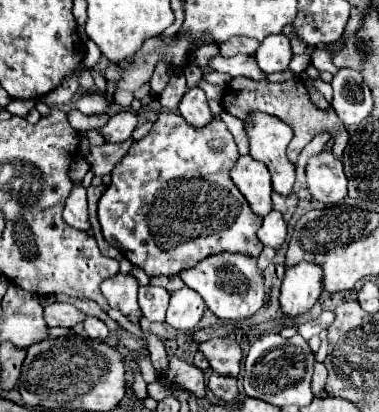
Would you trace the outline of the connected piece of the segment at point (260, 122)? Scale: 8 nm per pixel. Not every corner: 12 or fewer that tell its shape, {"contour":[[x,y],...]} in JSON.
{"contour":[[251,114],[251,158],[269,168],[273,190],[289,196],[295,166],[285,154],[291,128]]}

